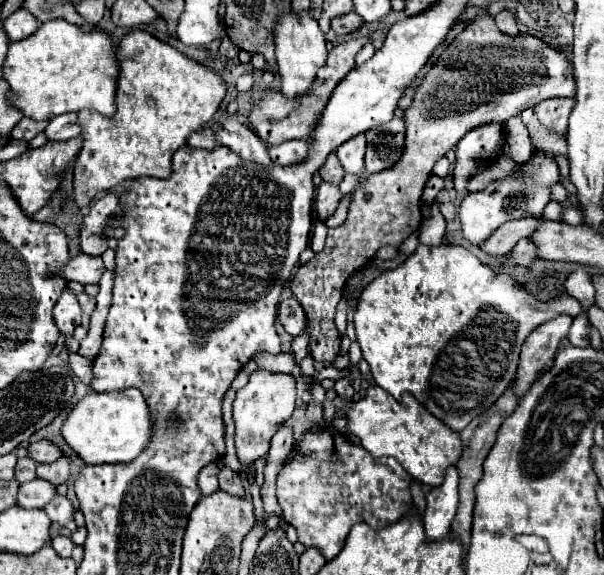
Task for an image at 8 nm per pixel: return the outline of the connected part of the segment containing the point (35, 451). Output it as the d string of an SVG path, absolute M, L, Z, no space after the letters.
M38 440L28 446L28 456L36 462L54 462L62 456L62 450L50 440Z

